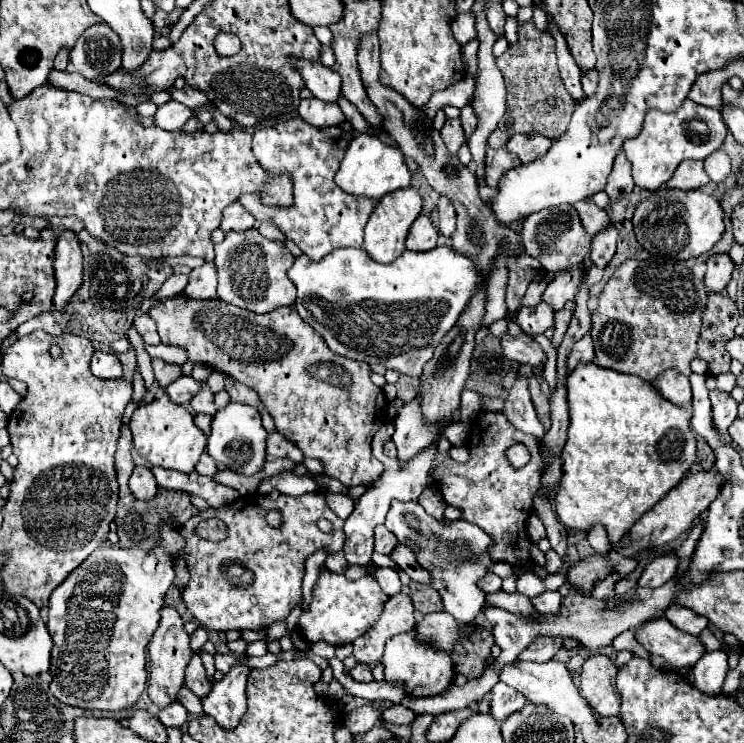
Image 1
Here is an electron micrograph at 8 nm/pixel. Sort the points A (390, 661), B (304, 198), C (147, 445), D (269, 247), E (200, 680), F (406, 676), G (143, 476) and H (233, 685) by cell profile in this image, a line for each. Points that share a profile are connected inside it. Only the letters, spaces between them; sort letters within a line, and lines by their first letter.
A F
B
C
D
E
G
H

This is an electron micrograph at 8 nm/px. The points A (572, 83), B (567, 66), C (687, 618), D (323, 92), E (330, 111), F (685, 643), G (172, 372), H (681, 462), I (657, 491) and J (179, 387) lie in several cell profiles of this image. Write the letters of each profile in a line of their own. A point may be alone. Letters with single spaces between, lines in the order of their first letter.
A B
C
D
E
F
G
H I
J

